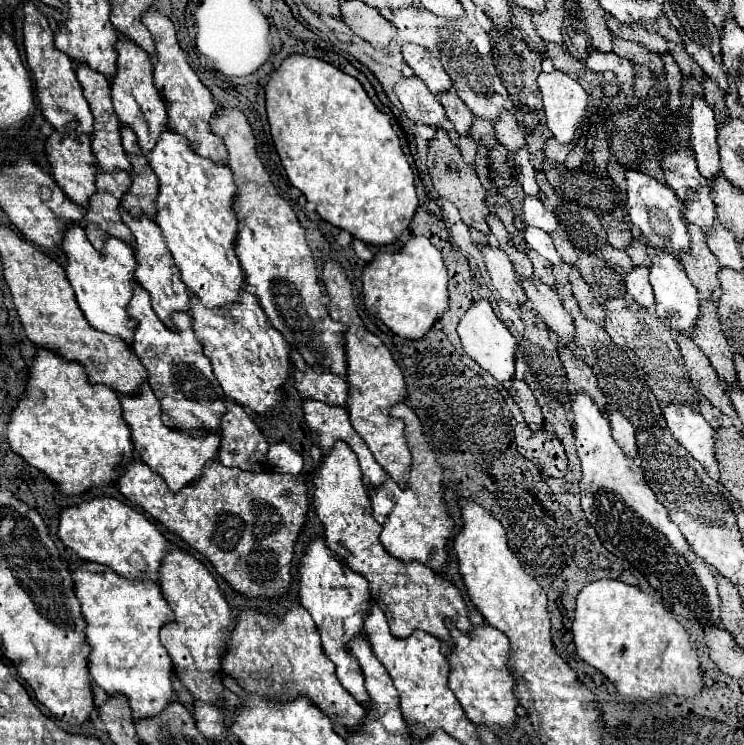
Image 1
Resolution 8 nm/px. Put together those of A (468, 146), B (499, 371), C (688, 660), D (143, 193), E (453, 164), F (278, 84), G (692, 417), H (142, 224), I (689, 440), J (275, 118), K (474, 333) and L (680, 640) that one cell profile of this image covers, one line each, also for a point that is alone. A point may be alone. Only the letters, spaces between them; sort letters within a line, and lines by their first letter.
A
B K
C L
D
E
F J
G I
H

